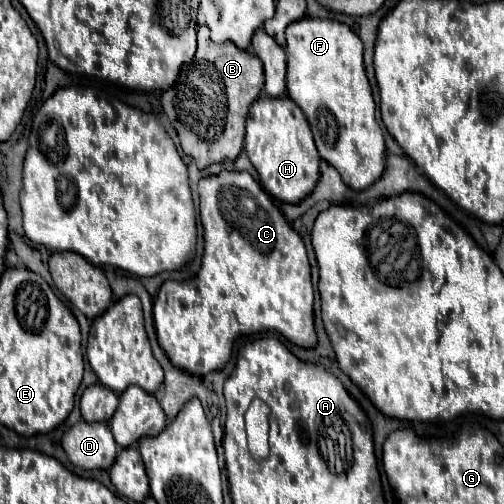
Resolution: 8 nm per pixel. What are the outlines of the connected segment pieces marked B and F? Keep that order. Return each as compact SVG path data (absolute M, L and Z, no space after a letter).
M199 27L197 31L197 53L191 63L185 63L177 75L177 81L161 95L161 107L173 127L177 129L177 135L181 139L183 153L191 155L193 161L197 163L199 169L205 169L213 163L225 161L225 159L235 159L239 151L243 149L243 139L245 139L245 117L249 105L259 97L263 89L263 65L261 59L245 49L239 49L233 43L227 45L217 45L209 37L209 27Z
M303 17L285 31L287 93L305 113L319 155L331 163L343 181L361 191L383 175L385 143L375 119L375 101L363 67L363 43L343 23Z

